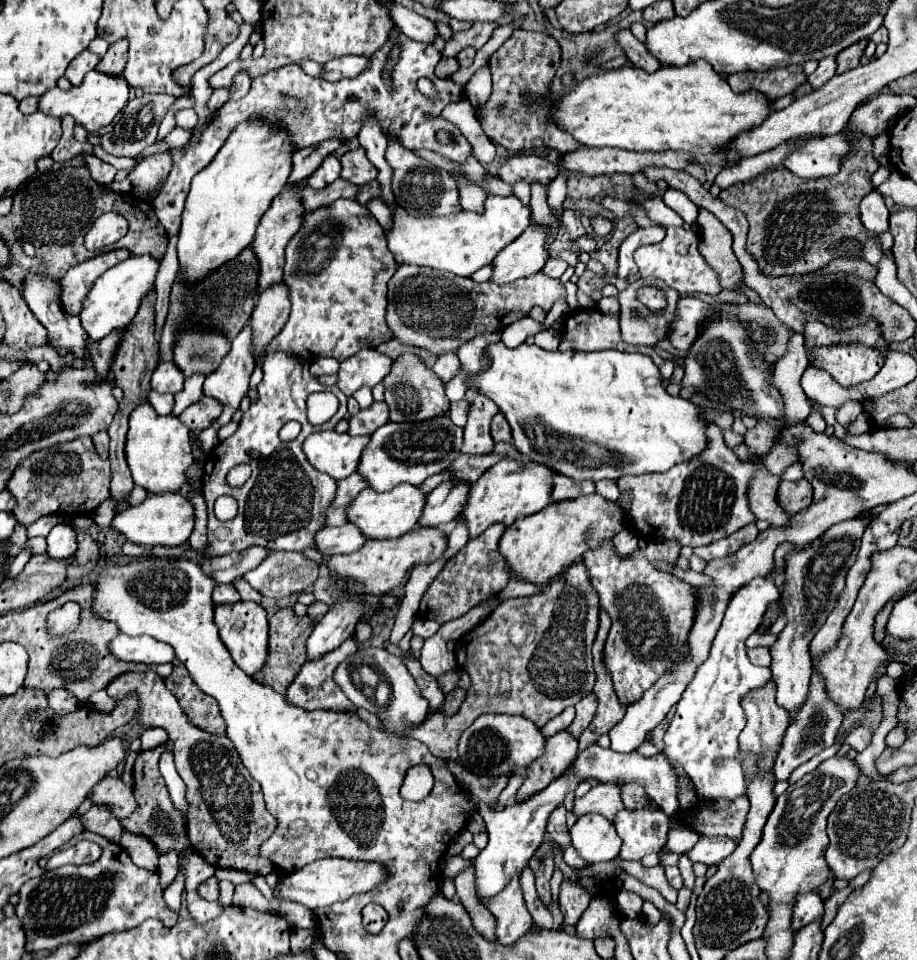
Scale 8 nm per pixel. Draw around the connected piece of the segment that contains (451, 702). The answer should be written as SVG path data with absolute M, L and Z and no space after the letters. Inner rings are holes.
M453 689L451 693L445 695L445 709L443 715L455 715L465 701L465 689Z

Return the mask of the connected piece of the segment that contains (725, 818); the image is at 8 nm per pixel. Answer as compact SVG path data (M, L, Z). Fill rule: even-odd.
M745 795L733 799L727 809L709 809L703 799L699 799L689 809L681 811L683 821L689 829L699 835L719 835L729 837L733 841L741 841L741 831L745 825L745 817L749 811L749 801Z

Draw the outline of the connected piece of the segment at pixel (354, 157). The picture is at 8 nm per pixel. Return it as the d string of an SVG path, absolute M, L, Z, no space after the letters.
M361 147L355 151L347 151L339 161L341 161L341 179L345 181L351 181L361 187L375 179L375 169L371 169L371 163L367 161L367 155L363 153Z

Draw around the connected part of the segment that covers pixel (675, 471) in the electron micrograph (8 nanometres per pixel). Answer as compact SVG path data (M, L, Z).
M711 423L707 427L707 437L709 445L699 457L675 465L667 473L621 477L617 481L619 493L631 493L627 519L643 539L661 537L675 539L681 545L691 547L709 545L711 541L717 541L719 537L725 537L727 533L733 533L735 529L741 529L755 519L749 509L747 489L757 467L765 467L771 475L781 479L783 471L799 461L799 439L793 443L775 445L775 449L771 449L771 453L759 465L749 465L737 459L735 453L725 447L723 433L717 425Z

